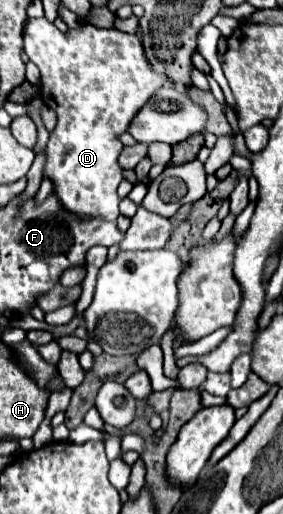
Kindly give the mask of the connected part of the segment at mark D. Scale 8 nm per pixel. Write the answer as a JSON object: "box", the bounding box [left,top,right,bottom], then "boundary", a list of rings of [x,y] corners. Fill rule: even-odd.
{"box":[24,16,168,220],"boundary":[[[44,16],[28,18],[24,26],[24,50],[40,70],[42,102],[58,114],[58,124],[46,146],[48,162],[44,176],[52,178],[54,192],[66,210],[78,216],[100,216],[104,220],[116,220],[120,214],[120,196],[116,190],[122,180],[122,168],[116,160],[124,148],[120,134],[128,132],[130,122],[138,114],[138,108],[142,108],[142,104],[146,104],[146,100],[150,100],[158,88],[168,84],[166,74],[154,72],[152,64],[146,60],[140,40],[134,34],[120,32],[118,28],[98,28],[90,22],[84,22],[80,28],[68,28],[68,32],[62,32]]]}

